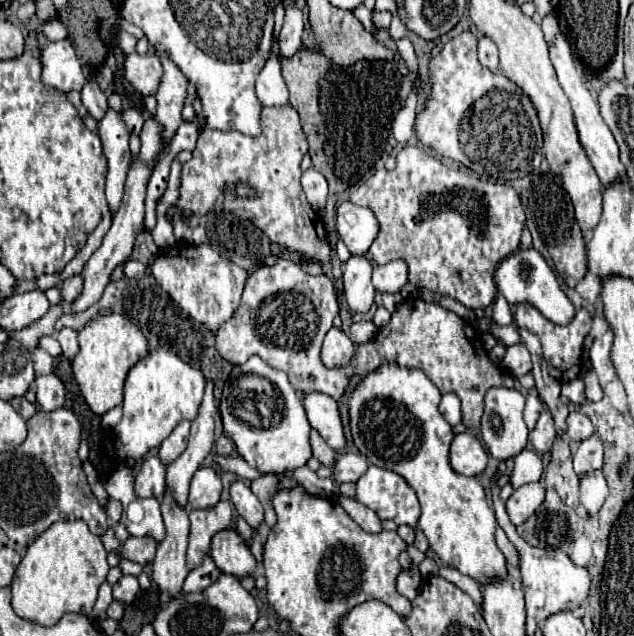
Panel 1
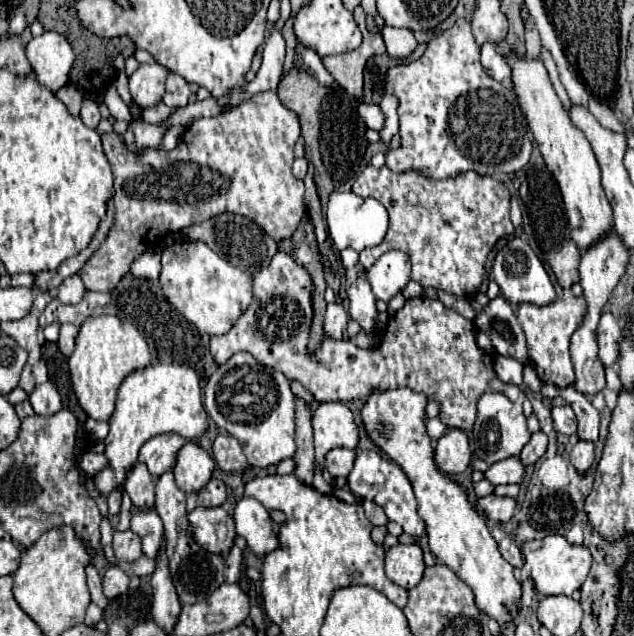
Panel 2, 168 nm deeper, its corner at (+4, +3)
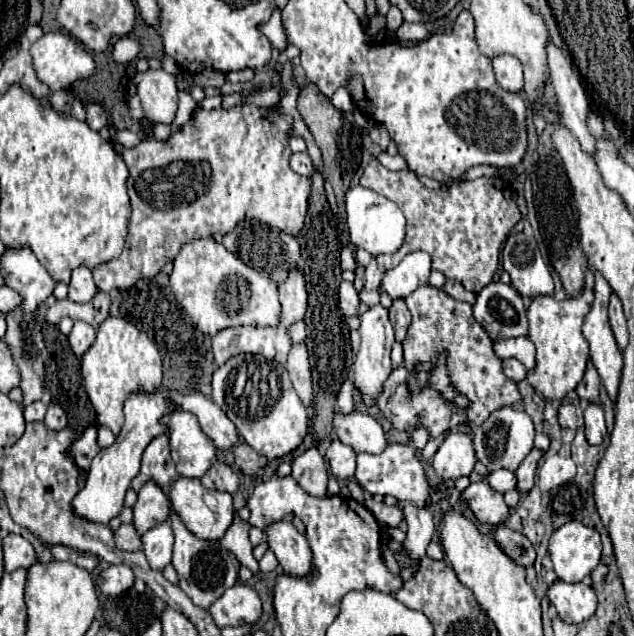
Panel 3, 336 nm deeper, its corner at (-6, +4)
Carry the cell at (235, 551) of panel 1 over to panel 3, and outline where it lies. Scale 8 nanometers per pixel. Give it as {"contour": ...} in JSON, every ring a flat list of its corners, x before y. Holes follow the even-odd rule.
{"contour":[[178,478,172,488,168,490,168,498,172,502,172,508,178,512,186,528,202,538,202,540,212,540,218,542,226,534,226,530,234,522,234,506,232,506,232,496,228,492,218,492,218,490,206,490,200,480,190,480,190,478],[210,498,214,498,214,508,210,506]]}

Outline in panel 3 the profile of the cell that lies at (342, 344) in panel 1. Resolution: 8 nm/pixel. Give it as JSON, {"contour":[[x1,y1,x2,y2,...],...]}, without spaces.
{"contour":[[340,282,338,296,340,296,340,310,344,312,344,316,346,316,346,318,358,316,360,298,358,298,358,292,354,290,352,282]]}

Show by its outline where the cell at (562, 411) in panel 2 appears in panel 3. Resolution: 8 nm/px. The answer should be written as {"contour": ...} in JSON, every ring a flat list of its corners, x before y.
{"contour":[[562,404,558,408,558,420,562,428,570,428,570,430,584,428,584,414,582,408,576,404]]}

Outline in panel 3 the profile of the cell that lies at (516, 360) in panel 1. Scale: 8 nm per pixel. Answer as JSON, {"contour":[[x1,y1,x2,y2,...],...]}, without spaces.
{"contour":[[490,282,478,292,474,318,496,340,528,336,528,320,522,296,504,282]]}

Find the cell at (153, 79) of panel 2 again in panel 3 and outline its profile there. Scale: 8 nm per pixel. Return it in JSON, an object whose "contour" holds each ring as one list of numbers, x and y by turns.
{"contour":[[148,68,146,72,136,72,132,82,138,88,138,96,146,118,154,124,170,124,178,110,176,76,164,72,162,68]]}

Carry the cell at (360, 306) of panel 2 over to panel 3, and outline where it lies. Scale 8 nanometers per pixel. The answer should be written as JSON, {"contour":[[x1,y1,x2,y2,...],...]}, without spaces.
{"contour":[[370,306,362,316,360,316,362,324,358,328,360,336,362,336,362,346,360,352,356,356,356,362,352,366,354,372,354,384,356,388,362,392,364,402,366,404,374,404,374,398,380,394,382,390,382,382,388,378,388,374,392,372,392,364,390,364,390,348,394,342,394,326,388,318,388,310,384,306]]}

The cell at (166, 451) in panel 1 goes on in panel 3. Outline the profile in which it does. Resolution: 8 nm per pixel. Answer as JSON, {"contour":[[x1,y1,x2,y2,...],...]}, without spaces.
{"contour":[[162,434,158,438,154,438,142,456,142,470,140,474,132,480,131,488,134,492,138,493,142,486,152,480,158,486,166,488,170,486,174,480,178,478,176,466,172,462,170,456,170,442,168,442,168,434]]}

